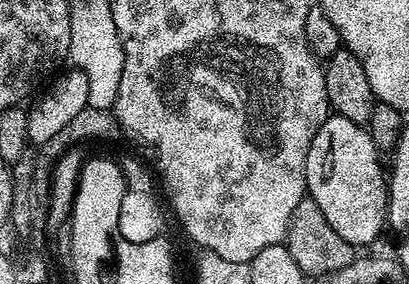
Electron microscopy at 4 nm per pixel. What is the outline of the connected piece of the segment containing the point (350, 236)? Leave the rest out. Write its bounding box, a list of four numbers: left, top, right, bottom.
[305,113,389,249]

